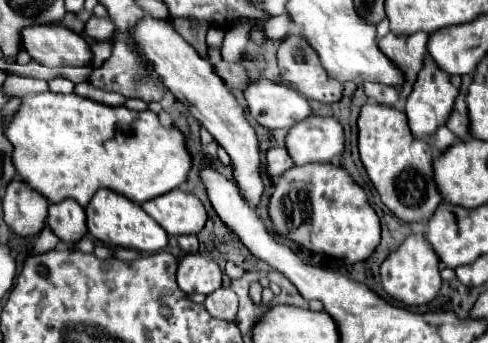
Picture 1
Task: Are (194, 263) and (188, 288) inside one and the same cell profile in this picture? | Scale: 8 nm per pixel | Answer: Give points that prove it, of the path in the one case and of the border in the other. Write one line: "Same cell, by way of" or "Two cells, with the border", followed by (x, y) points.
Same cell, by way of (194, 274)

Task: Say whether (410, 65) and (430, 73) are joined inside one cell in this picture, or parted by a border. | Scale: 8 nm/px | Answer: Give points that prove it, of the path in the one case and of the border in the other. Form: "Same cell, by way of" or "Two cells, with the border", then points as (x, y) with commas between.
Two cells, with the border (402, 103), (407, 101), (409, 94), (411, 94), (413, 86), (417, 81), (417, 76), (423, 67), (424, 59), (428, 55)

